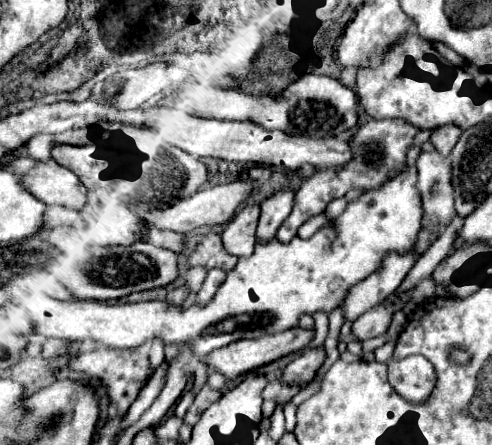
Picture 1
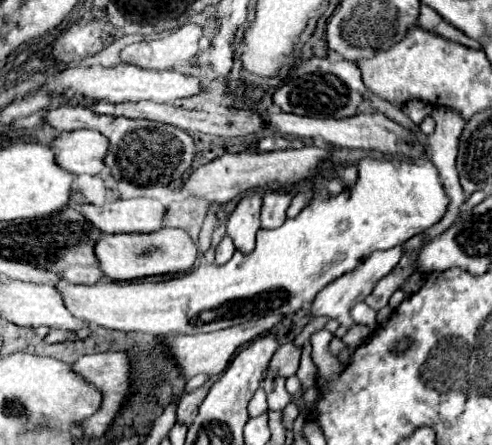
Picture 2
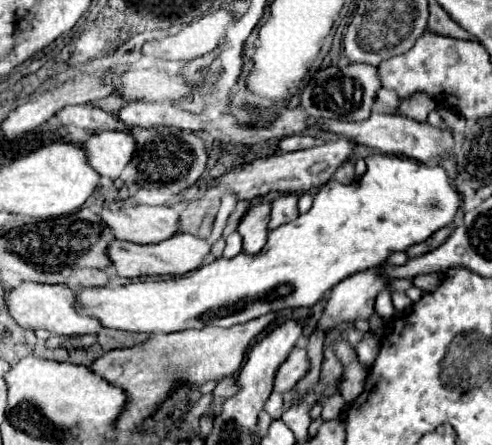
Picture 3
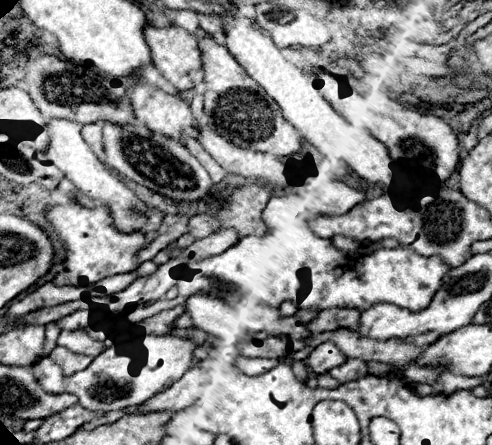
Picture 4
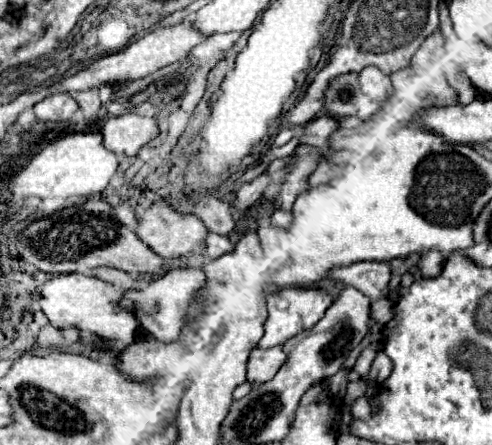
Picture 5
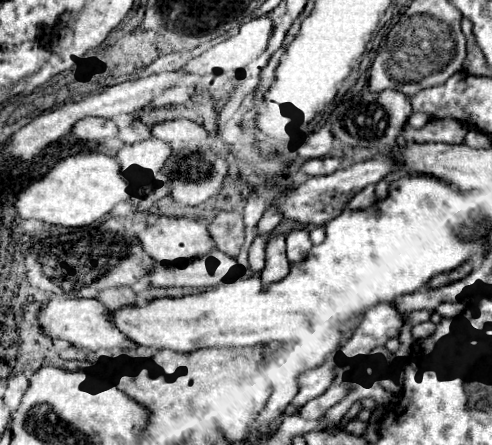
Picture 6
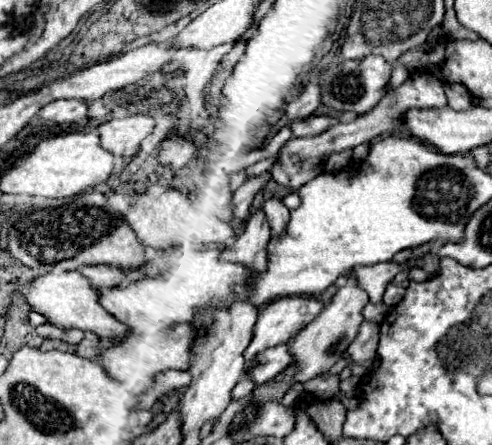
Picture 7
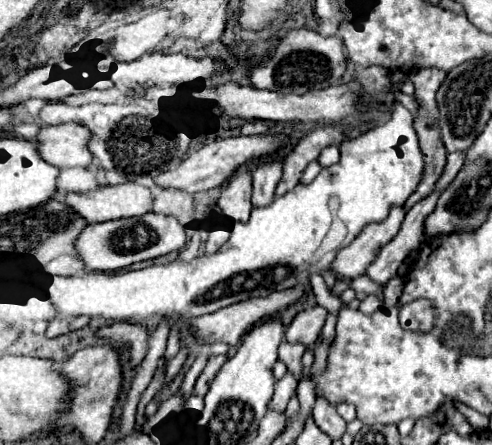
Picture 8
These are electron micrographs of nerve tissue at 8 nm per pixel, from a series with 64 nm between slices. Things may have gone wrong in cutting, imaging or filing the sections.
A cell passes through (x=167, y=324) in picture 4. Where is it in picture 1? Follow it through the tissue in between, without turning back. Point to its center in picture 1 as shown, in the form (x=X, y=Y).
(x=206, y=399)

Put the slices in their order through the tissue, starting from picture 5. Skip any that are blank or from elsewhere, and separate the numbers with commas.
5, 7, 6, 3, 2, 8, 1, 4

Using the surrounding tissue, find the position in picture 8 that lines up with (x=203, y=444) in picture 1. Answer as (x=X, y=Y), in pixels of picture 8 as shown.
(x=219, y=405)

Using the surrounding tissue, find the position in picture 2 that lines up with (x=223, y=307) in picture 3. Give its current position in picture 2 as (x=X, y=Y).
(x=214, y=311)

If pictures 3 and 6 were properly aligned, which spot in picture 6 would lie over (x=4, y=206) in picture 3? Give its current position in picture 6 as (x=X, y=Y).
(x=24, y=214)

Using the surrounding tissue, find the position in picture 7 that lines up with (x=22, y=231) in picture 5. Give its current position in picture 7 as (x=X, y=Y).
(x=23, y=228)

